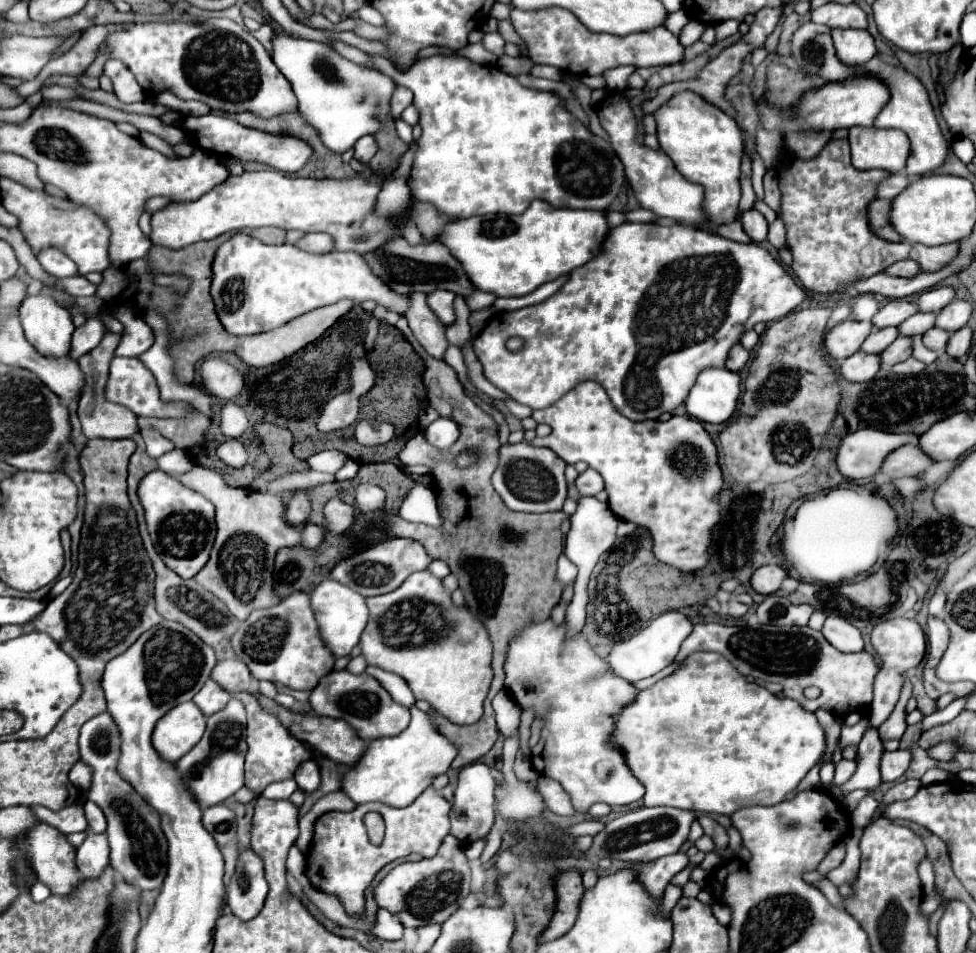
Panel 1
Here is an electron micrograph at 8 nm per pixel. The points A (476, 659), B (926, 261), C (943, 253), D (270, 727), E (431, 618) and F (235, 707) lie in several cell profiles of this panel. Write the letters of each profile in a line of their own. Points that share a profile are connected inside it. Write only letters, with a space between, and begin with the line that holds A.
A E
B C
D
F

